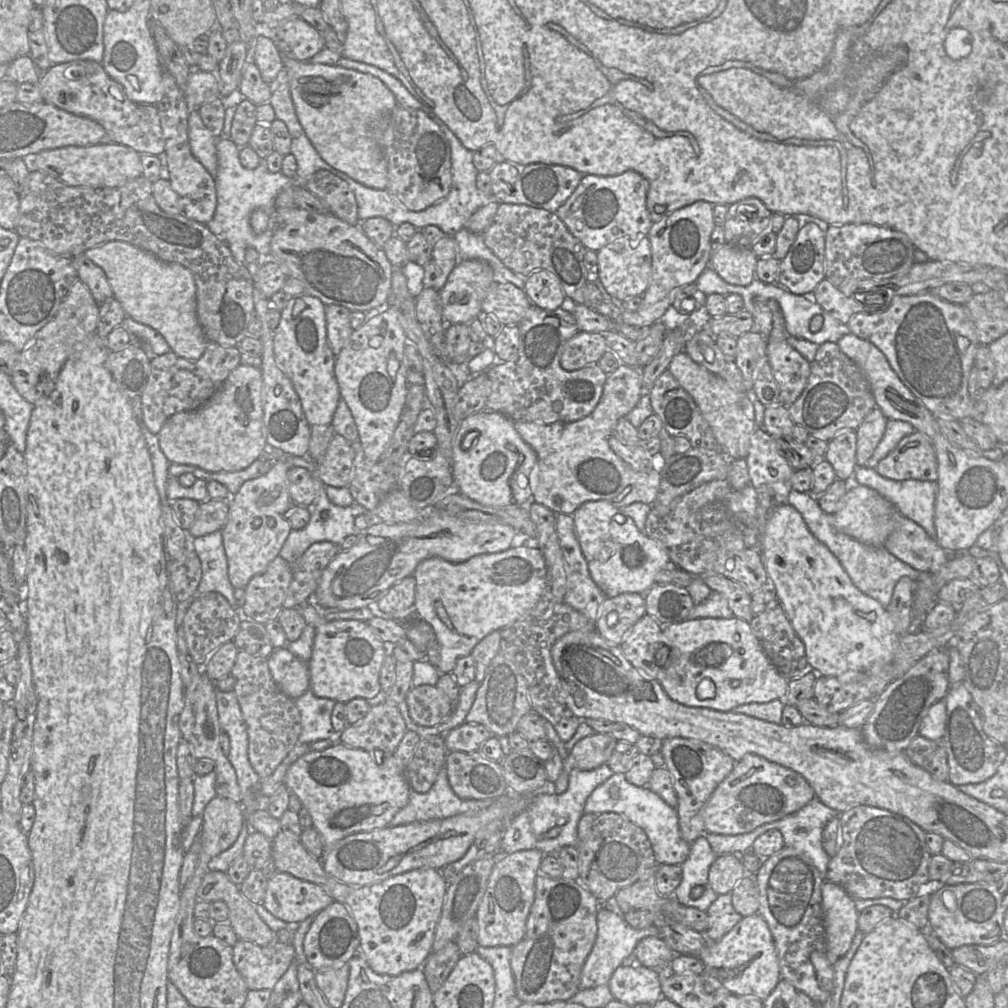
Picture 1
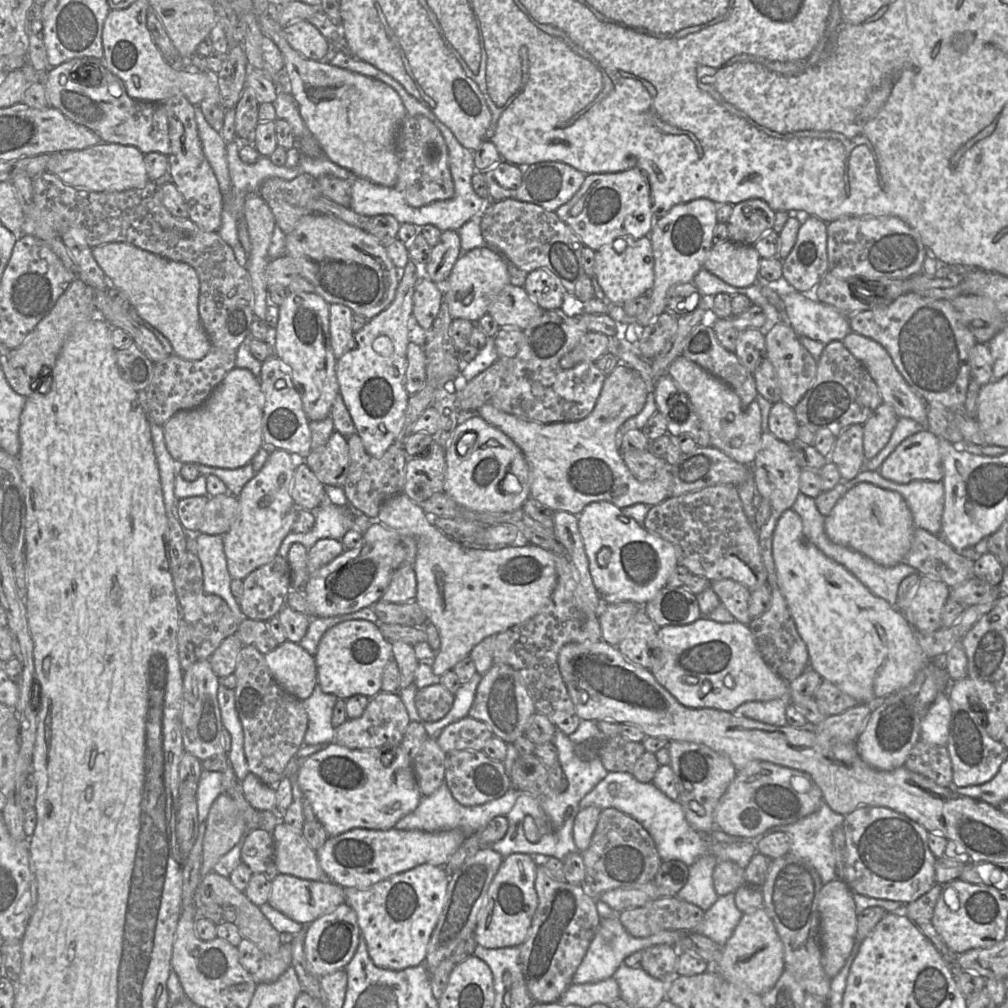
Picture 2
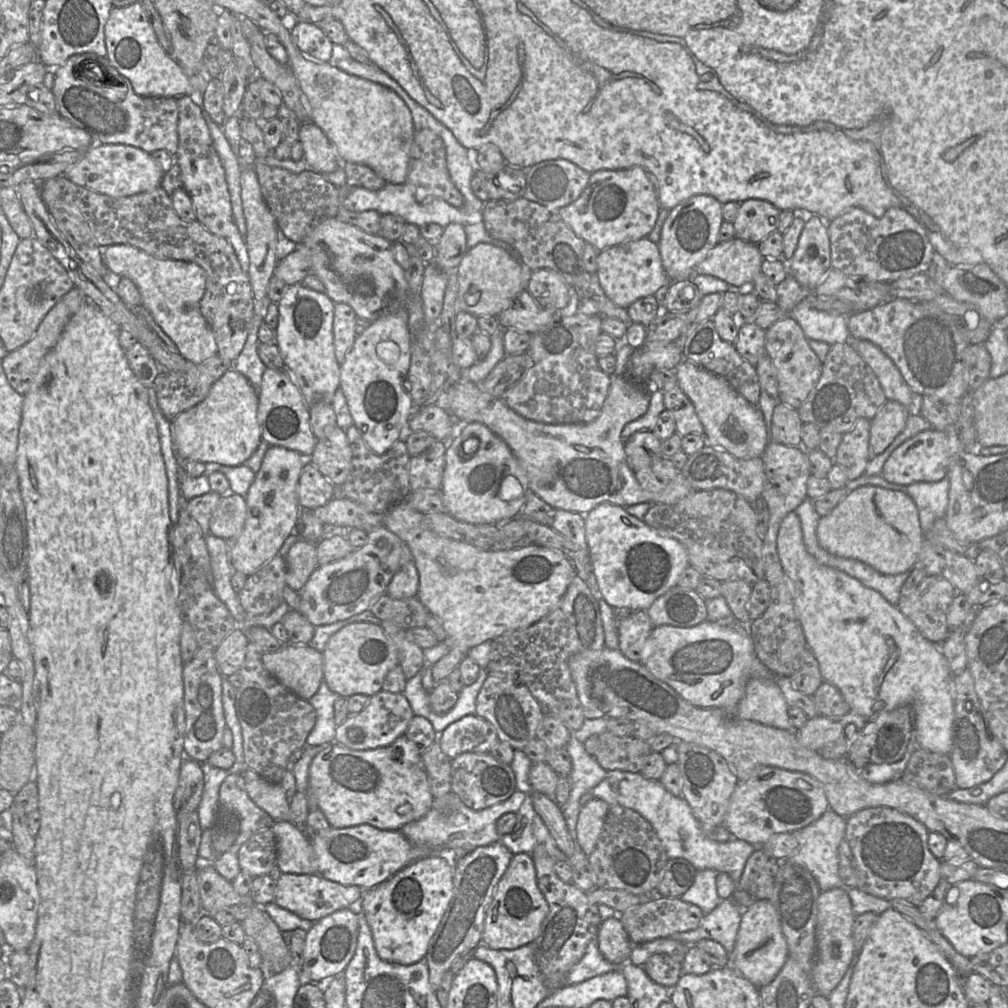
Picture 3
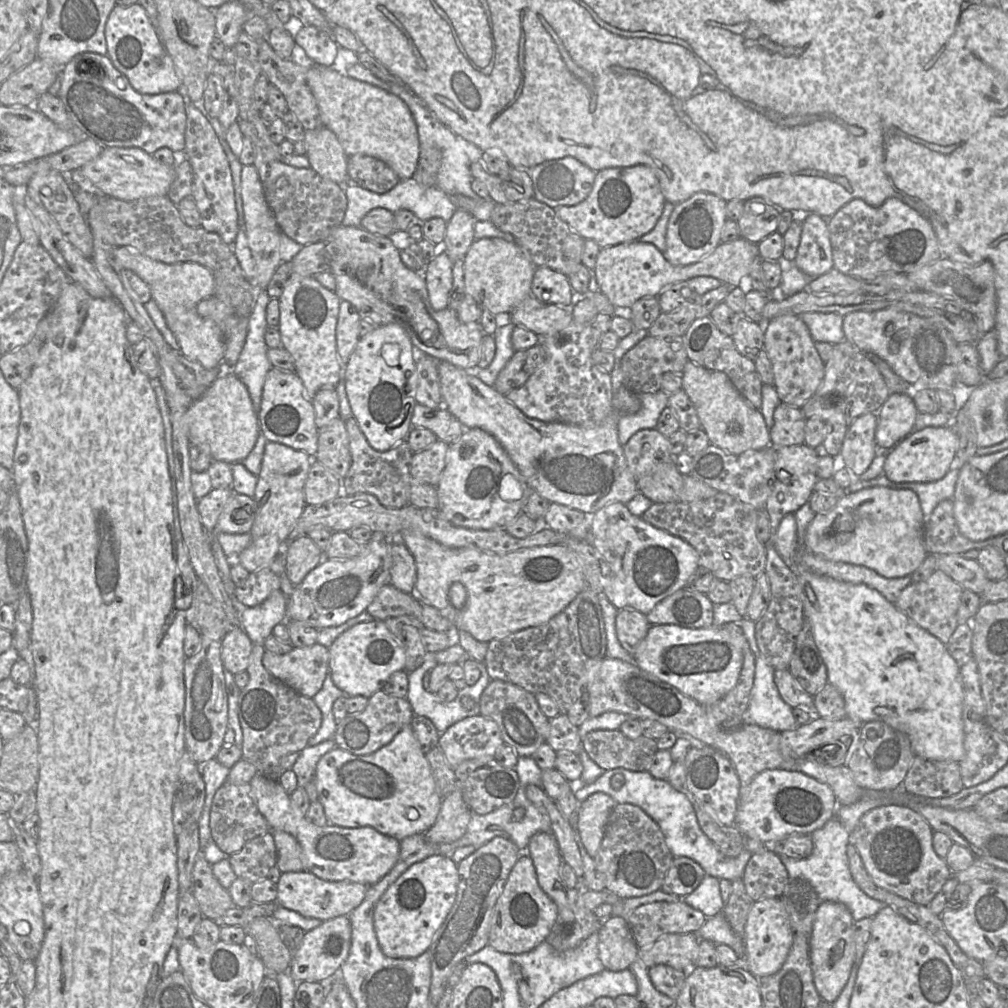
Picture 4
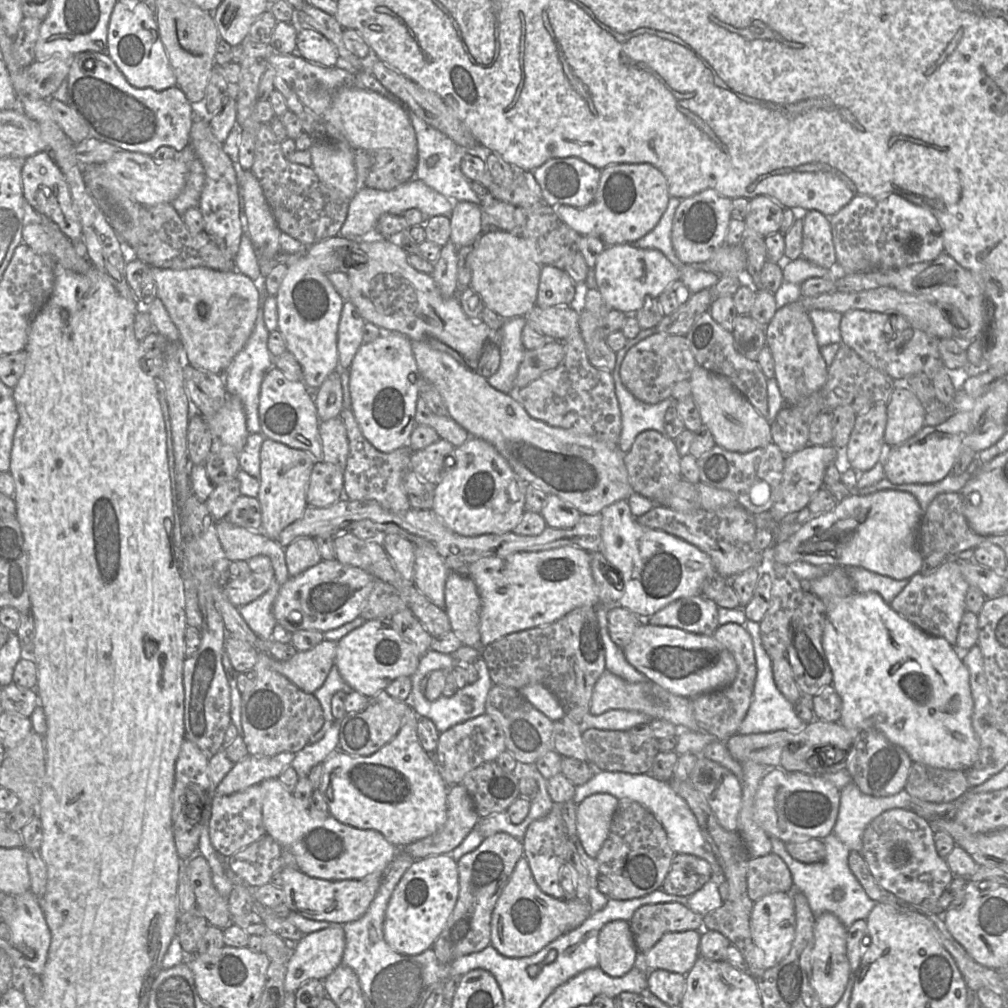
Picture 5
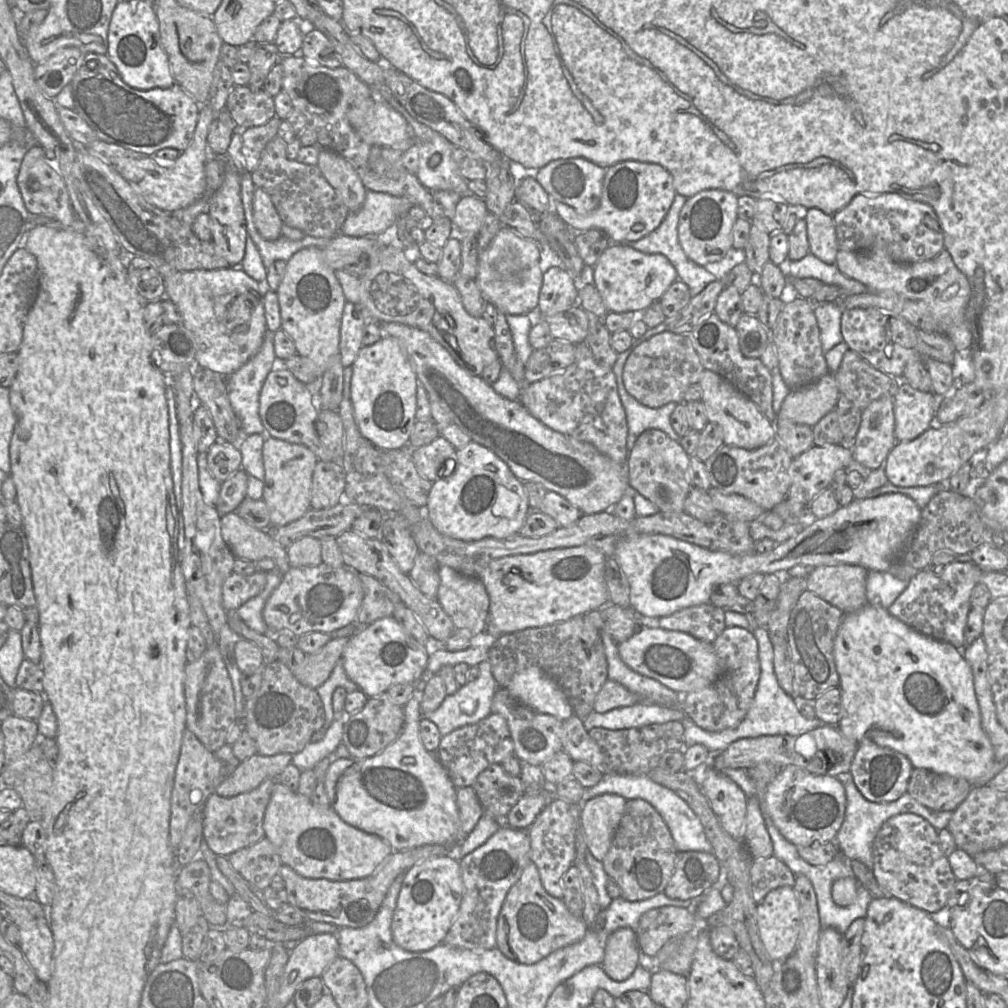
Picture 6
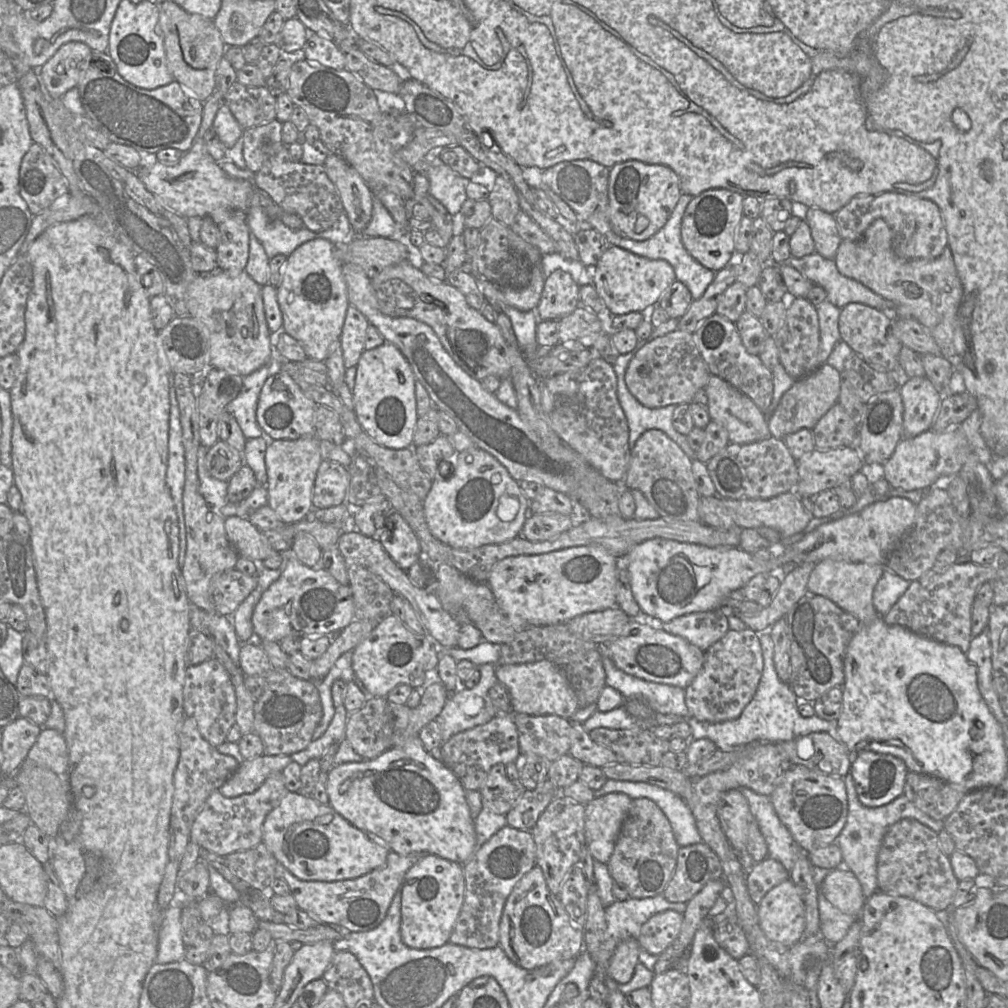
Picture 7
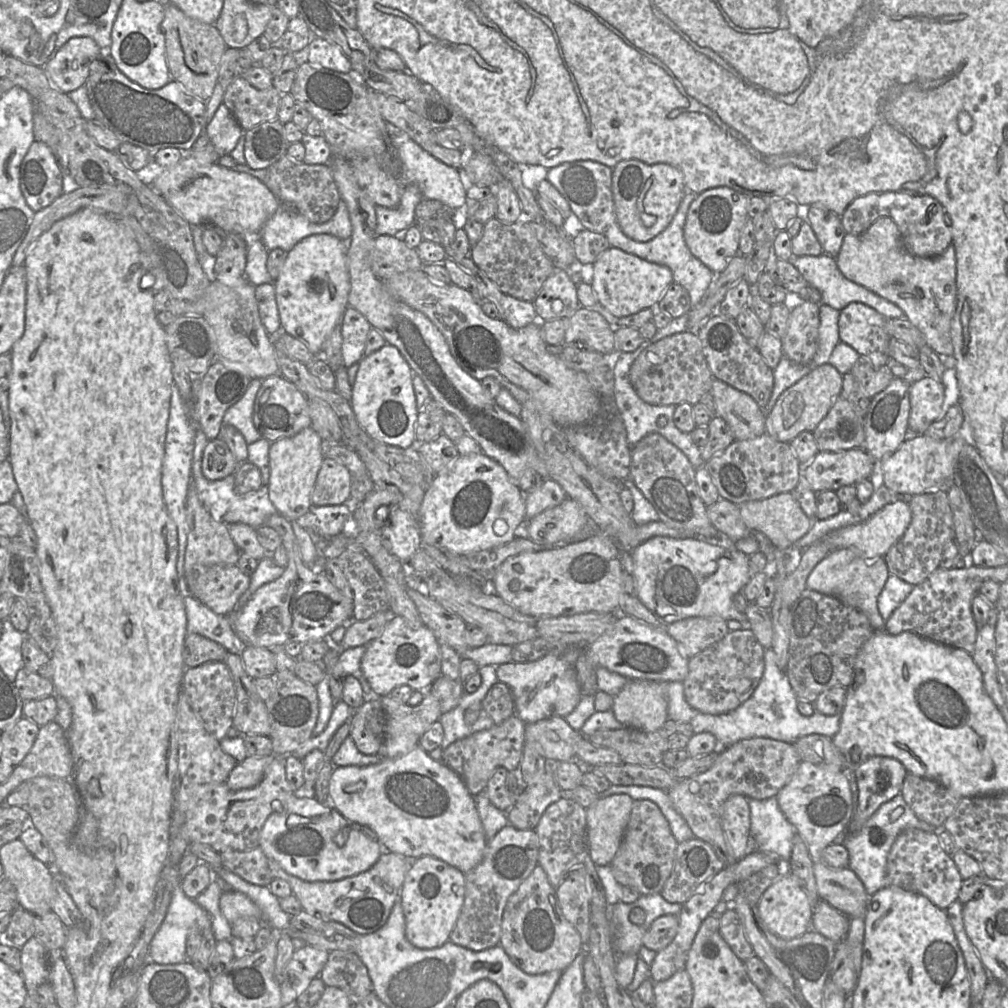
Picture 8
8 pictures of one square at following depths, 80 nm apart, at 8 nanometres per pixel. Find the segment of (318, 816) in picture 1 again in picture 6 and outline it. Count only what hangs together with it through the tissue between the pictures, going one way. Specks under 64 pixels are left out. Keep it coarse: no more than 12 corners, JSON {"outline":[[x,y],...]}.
{"outline":[[420,739],[339,758],[324,785],[347,824],[394,851],[457,844],[457,788]]}

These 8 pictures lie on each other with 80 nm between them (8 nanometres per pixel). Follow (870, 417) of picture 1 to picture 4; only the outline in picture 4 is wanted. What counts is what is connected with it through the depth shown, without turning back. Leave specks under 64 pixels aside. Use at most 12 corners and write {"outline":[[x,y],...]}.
{"outline":[[912,389],[891,393],[877,412],[878,450],[911,434]]}

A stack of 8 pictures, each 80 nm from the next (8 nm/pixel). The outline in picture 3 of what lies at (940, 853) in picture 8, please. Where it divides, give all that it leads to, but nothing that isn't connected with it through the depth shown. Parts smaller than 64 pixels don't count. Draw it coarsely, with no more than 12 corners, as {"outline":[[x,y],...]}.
{"outline":[[894,808],[846,819],[857,888],[919,906],[942,880],[929,830]]}

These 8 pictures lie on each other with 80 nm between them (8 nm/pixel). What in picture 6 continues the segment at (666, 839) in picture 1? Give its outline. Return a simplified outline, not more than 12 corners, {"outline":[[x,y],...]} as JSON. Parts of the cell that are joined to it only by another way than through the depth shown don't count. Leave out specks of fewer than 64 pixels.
{"outline":[[604,773],[578,803],[601,794],[649,802],[678,852],[712,852],[702,823],[646,775]]}

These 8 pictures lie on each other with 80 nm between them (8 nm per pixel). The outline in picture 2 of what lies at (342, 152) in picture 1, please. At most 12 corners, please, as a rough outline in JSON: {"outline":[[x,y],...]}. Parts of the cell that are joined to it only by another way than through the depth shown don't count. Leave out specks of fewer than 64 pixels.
{"outline":[[258,16],[324,155],[394,187],[407,111],[373,77],[303,57]]}

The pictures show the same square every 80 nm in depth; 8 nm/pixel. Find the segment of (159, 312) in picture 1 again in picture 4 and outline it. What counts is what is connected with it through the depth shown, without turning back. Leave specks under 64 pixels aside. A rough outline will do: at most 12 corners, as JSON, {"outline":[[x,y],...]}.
{"outline":[[115,247],[117,271],[148,284],[183,355],[222,366],[223,332],[197,312],[208,268]]}

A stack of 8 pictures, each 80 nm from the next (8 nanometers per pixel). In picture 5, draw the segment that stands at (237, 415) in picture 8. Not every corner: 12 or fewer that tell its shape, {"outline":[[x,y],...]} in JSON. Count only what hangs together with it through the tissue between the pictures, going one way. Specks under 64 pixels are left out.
{"outline":[[265,277],[254,329],[224,374],[250,434],[261,434],[260,388],[274,366],[264,322]]}

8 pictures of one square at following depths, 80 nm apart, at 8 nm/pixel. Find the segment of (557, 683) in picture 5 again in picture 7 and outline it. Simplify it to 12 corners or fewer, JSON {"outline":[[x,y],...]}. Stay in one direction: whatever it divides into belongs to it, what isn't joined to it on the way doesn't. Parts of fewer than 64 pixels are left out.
{"outline":[[566,623],[527,627],[497,665],[547,660],[580,708],[606,685],[600,647]]}

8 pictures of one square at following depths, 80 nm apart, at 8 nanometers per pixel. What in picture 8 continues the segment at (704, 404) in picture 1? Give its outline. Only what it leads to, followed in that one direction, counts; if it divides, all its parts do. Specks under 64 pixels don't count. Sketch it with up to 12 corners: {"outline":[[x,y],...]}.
{"outline":[[713,379],[715,416],[735,440],[766,433],[764,411],[750,395]]}

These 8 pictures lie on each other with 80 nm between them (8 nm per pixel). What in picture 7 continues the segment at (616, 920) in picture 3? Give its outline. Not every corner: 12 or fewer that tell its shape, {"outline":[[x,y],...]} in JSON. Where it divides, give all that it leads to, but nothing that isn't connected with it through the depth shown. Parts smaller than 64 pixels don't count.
{"outline":[[622,940],[607,966],[607,977],[628,983],[639,962],[640,946]]}

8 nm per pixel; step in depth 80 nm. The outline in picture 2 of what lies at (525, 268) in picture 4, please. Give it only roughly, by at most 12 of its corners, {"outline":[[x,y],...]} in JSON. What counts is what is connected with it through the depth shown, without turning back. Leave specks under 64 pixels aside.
{"outline":[[487,247],[463,252],[444,287],[453,319],[477,323],[510,283]]}

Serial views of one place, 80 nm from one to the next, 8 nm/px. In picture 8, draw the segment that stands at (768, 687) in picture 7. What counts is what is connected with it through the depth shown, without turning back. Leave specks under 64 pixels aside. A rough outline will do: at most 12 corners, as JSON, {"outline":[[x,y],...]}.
{"outline":[[772,648],[752,696],[725,714],[698,713],[694,734],[718,749],[757,737],[833,738],[840,715],[802,715]]}

